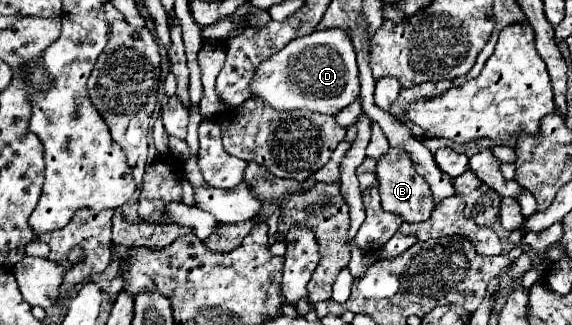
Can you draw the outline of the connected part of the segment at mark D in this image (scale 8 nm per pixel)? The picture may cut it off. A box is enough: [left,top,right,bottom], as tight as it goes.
[250,29,360,115]

